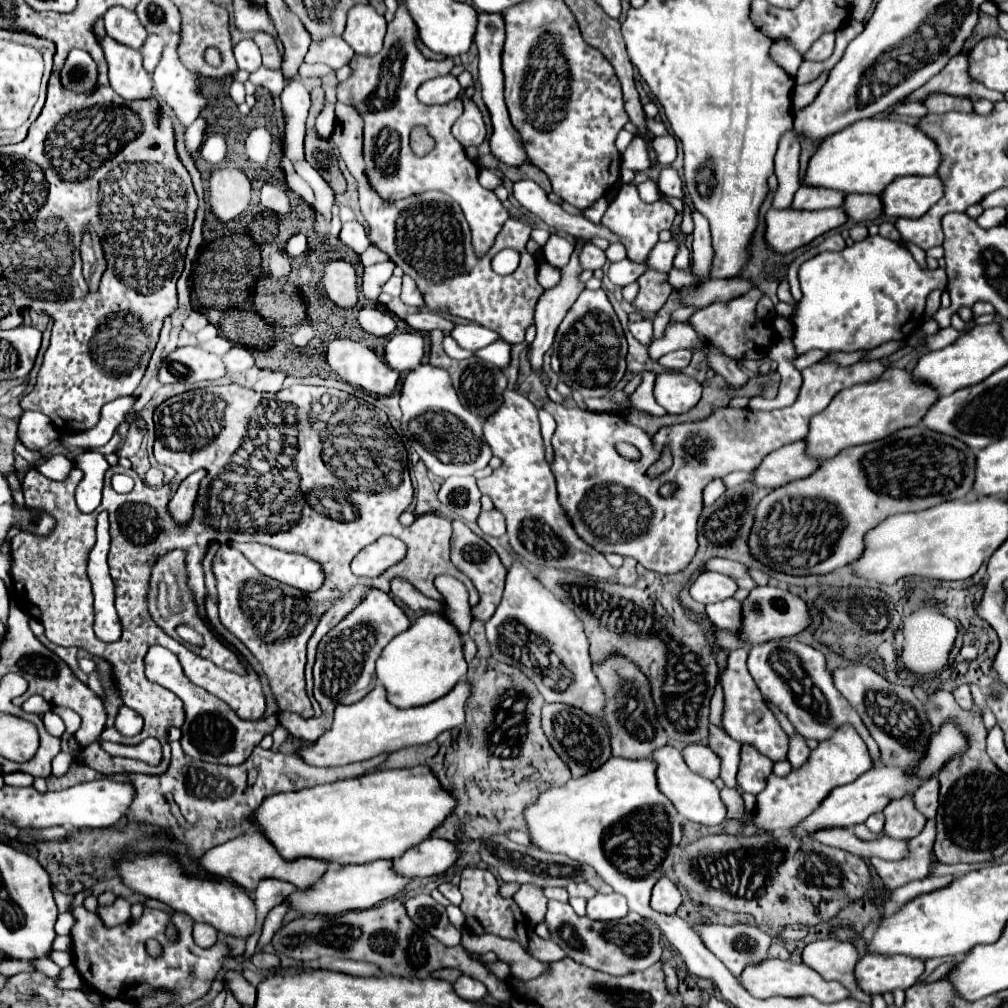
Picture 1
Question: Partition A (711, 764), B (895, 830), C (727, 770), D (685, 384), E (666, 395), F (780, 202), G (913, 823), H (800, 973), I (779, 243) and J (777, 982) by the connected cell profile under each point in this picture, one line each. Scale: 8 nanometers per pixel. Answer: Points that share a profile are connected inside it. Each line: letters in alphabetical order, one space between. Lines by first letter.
A
B G
C
D E
F
H J
I

